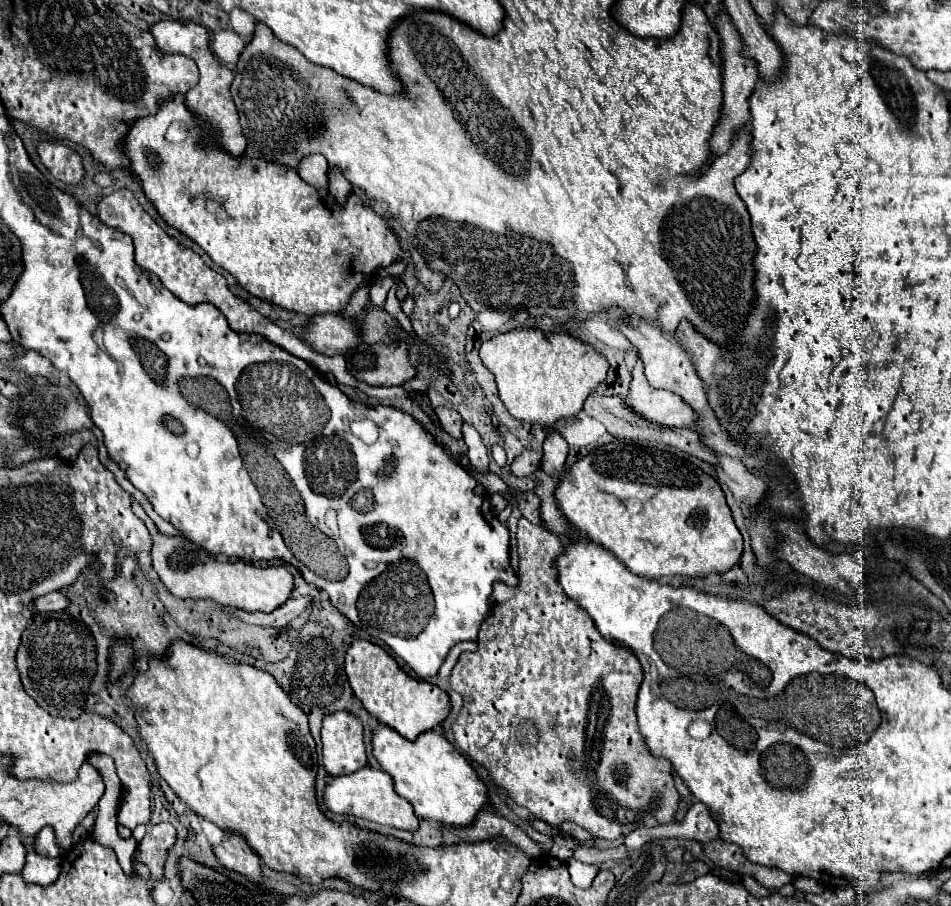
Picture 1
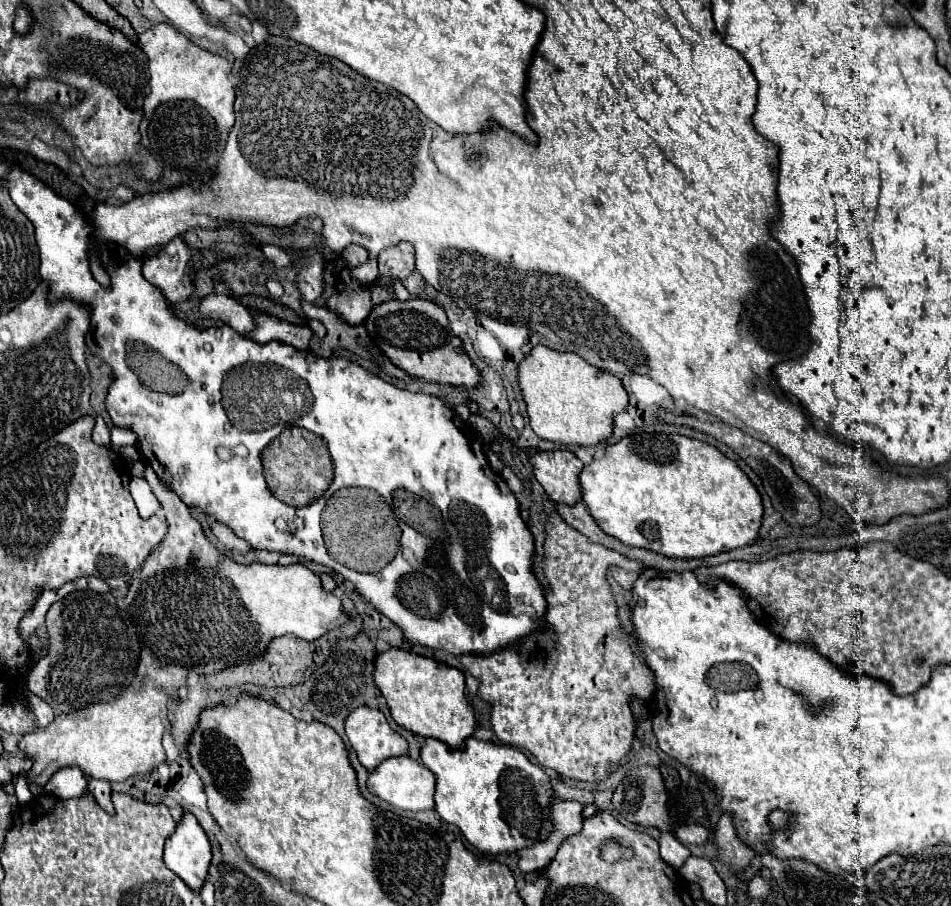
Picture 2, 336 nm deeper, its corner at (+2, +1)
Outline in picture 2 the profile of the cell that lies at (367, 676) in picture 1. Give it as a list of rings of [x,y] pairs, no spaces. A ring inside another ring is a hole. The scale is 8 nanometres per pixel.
[[[391,648],[377,654],[373,678],[391,710],[393,720],[409,732],[441,740],[453,748],[461,748],[467,736],[471,736],[475,728],[475,712],[465,700],[465,676],[461,670]]]

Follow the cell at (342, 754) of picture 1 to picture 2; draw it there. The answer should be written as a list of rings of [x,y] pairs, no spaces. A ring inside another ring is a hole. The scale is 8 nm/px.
[[[359,706],[347,716],[345,734],[357,754],[357,760],[369,772],[375,770],[385,758],[407,754],[407,742],[391,730],[379,710],[369,706]]]

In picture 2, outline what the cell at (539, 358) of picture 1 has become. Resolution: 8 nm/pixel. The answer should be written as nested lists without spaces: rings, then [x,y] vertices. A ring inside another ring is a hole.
[[[533,346],[519,364],[519,388],[535,434],[557,444],[593,446],[611,436],[613,414],[627,408],[627,394],[621,380],[587,364],[571,352],[557,352],[547,346]]]

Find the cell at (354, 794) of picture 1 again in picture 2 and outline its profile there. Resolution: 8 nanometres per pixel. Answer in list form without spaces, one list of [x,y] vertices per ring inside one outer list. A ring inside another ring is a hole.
[[[395,756],[395,758],[383,760],[373,772],[369,772],[367,790],[401,810],[411,810],[411,812],[431,810],[433,794],[435,794],[435,776],[419,762],[415,762],[407,756]]]

